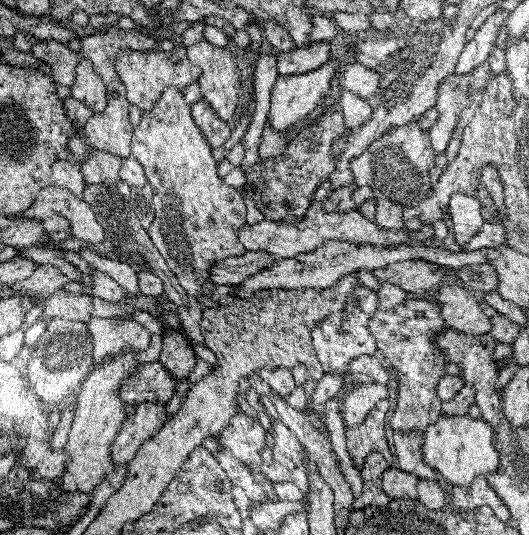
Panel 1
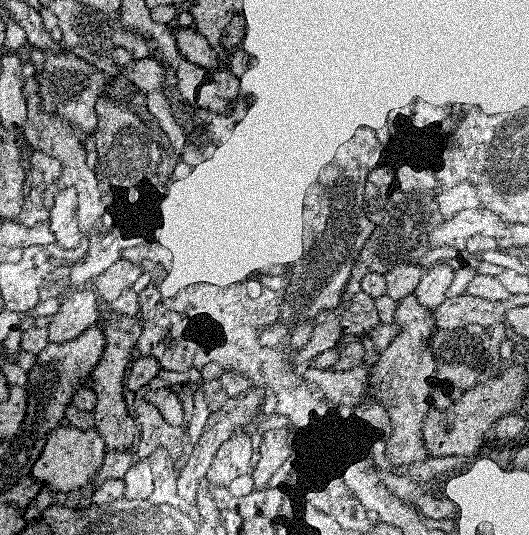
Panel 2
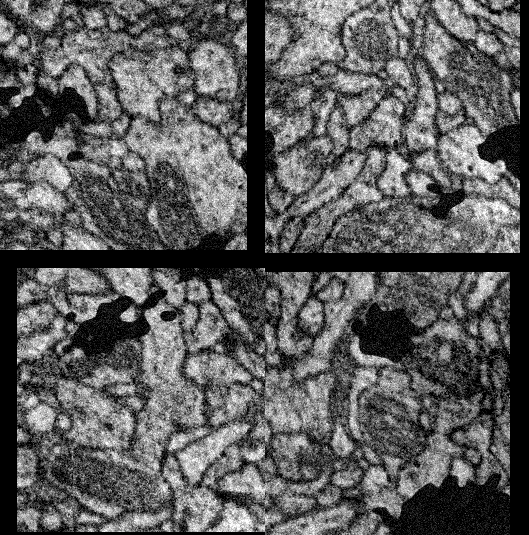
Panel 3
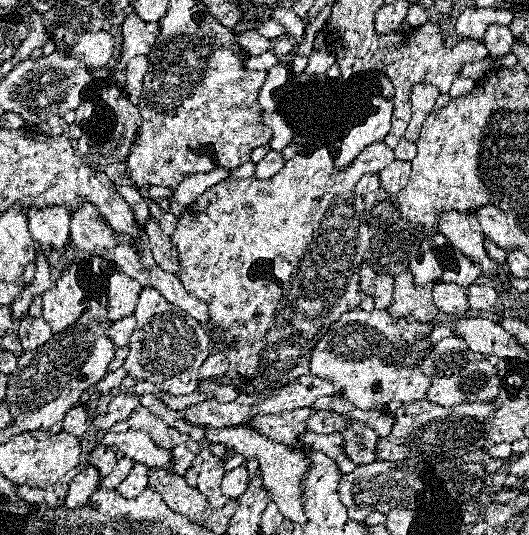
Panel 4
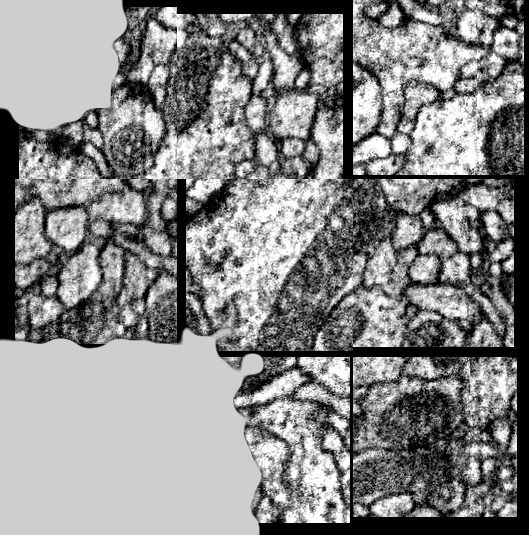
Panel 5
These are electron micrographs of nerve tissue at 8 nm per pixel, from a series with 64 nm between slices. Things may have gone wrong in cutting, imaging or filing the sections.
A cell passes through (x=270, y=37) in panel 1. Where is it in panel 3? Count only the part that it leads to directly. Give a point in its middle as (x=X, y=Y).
(x=272, y=298)

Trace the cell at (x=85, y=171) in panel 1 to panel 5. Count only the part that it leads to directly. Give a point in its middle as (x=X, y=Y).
(x=382, y=170)

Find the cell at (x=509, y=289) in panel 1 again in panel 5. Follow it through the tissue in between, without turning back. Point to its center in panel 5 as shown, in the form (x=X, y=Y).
(x=22, y=238)

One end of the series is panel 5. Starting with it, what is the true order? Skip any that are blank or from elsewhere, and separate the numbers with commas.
5, 4, 3, 2, 1

